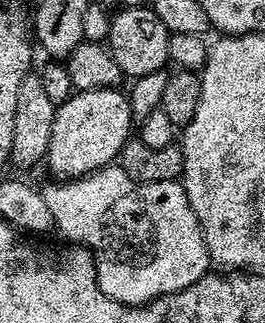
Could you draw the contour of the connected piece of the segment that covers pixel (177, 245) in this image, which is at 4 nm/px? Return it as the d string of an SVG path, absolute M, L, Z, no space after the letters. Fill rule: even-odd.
M117 165L102 167L99 171L93 171L91 175L82 175L78 179L50 182L54 183L48 184L47 187L43 186L41 192L45 203L48 204L48 209L52 212L56 231L59 231L66 238L66 241L74 245L87 247L94 254L94 268L98 274L98 284L109 299L115 299L121 303L131 305L149 303L151 299L159 299L161 295L171 295L180 289L188 289L188 285L192 285L211 270L212 260L202 236L202 226L188 201L188 193L183 189L181 182L137 183L132 181L132 177L128 177L128 173L124 173L124 169Z

